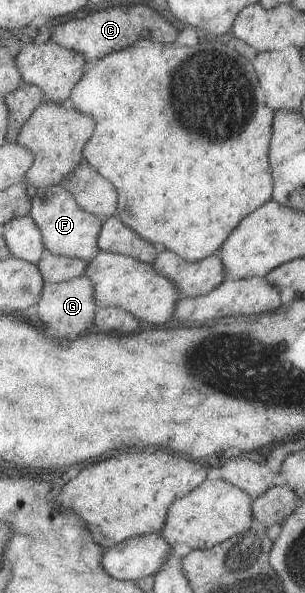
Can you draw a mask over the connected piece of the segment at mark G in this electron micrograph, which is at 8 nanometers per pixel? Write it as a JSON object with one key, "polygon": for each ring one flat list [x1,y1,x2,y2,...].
{"polygon":[[82,276,62,283,45,283,42,299,37,303,38,315,48,329,54,329,58,337,78,339,88,329,95,329,95,317,99,307,94,299,94,283,90,277]]}

